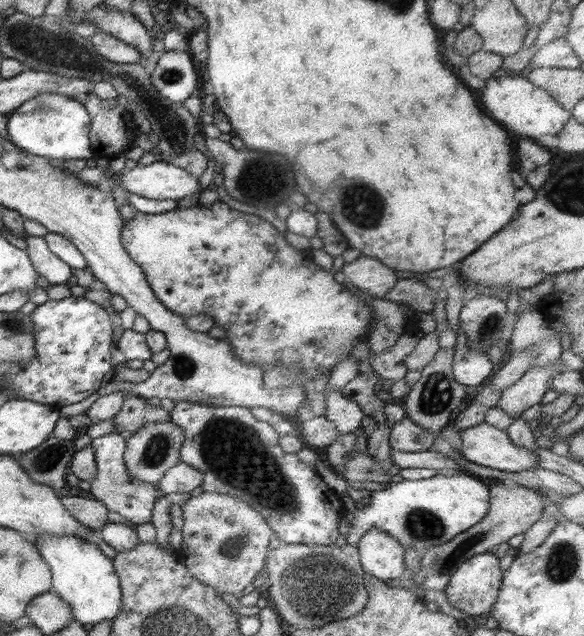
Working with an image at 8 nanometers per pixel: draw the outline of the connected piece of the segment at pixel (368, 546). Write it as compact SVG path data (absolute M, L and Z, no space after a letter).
M379 528L367 530L357 543L359 564L364 574L371 574L393 585L406 572L404 547Z

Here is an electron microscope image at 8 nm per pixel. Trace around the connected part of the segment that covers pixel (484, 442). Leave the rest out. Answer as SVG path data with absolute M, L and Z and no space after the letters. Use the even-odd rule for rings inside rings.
M483 422L459 433L462 443L459 452L470 462L506 472L536 468L537 455L532 450L514 446L504 430Z

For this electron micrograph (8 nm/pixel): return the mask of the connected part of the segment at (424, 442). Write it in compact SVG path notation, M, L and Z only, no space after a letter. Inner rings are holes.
M404 417L390 426L388 444L392 450L417 453L428 451L435 437L436 434L413 424L413 422Z

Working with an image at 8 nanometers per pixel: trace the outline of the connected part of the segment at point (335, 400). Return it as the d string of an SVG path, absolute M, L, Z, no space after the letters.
M340 390L327 393L324 406L324 418L333 426L337 426L339 435L353 433L364 417L359 406L353 400L346 400Z

